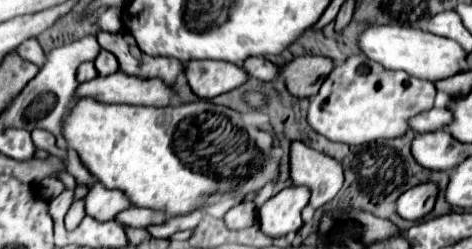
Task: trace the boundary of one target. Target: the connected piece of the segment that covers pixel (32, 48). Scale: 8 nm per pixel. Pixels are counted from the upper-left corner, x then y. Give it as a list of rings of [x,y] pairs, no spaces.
[[[30,38],[30,40],[26,40],[24,44],[20,44],[20,46],[16,48],[16,54],[18,54],[20,58],[28,60],[28,62],[38,64],[38,66],[44,64],[44,52],[42,52],[40,44],[36,42],[36,38]]]

